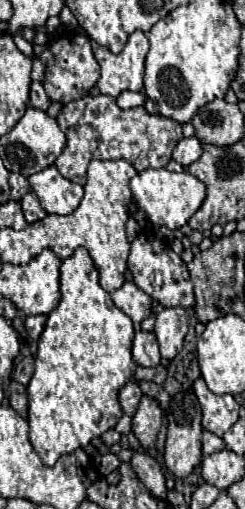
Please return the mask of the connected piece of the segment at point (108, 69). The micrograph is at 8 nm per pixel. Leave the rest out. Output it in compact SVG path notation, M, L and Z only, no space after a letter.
M143 31L129 35L127 45L121 53L111 53L105 47L95 49L95 59L101 65L99 91L117 97L121 91L141 91L143 89L143 65L149 51L149 41Z

